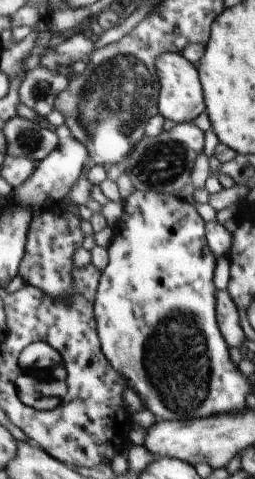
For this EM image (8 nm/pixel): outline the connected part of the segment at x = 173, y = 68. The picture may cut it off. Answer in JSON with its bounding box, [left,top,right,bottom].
[155,52,204,123]

